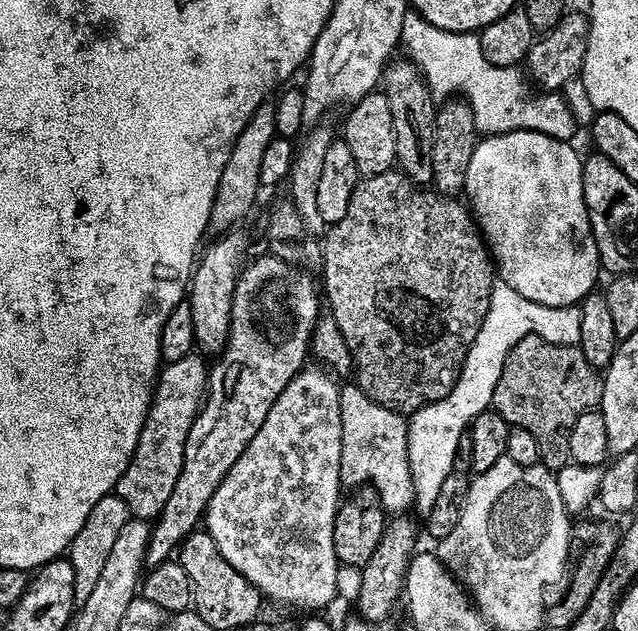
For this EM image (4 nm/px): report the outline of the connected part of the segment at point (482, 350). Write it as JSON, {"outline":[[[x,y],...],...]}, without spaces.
{"outline":[[[504,282],[493,285],[489,293],[489,313],[481,320],[475,334],[475,342],[461,367],[457,385],[447,394],[447,398],[433,404],[424,404],[408,417],[409,470],[413,479],[415,508],[421,514],[428,514],[439,498],[443,478],[455,471],[457,451],[463,448],[463,437],[473,422],[473,417],[486,411],[492,405],[493,391],[503,370],[505,355],[525,336],[543,336],[556,340],[558,344],[580,345],[581,313],[576,307],[552,308],[546,304],[536,304],[511,290]]]}

